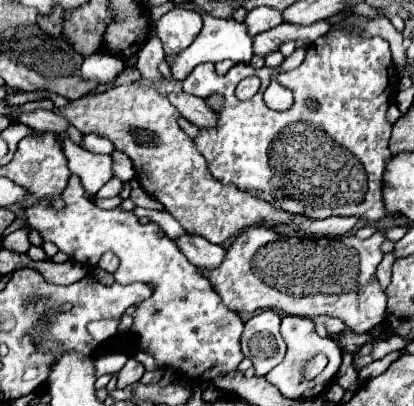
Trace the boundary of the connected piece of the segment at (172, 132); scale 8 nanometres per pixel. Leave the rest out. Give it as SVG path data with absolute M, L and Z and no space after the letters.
M159 37L149 39L141 47L137 61L141 71L141 83L69 101L65 107L53 107L53 113L69 119L69 123L81 133L103 135L115 145L115 149L125 151L135 165L135 175L141 187L159 203L163 203L165 209L181 223L187 233L201 235L207 241L221 245L247 227L265 223L271 225L275 221L289 223L291 227L313 235L339 237L351 231L351 227L359 221L357 217L327 217L321 221L311 221L273 209L269 207L269 203L253 199L237 187L225 187L217 183L209 175L209 169L205 169L205 157L197 151L197 147L193 147L193 139L185 135L183 129L179 129L179 111L169 103L169 99L157 93L161 81L157 65L163 57L165 53Z

